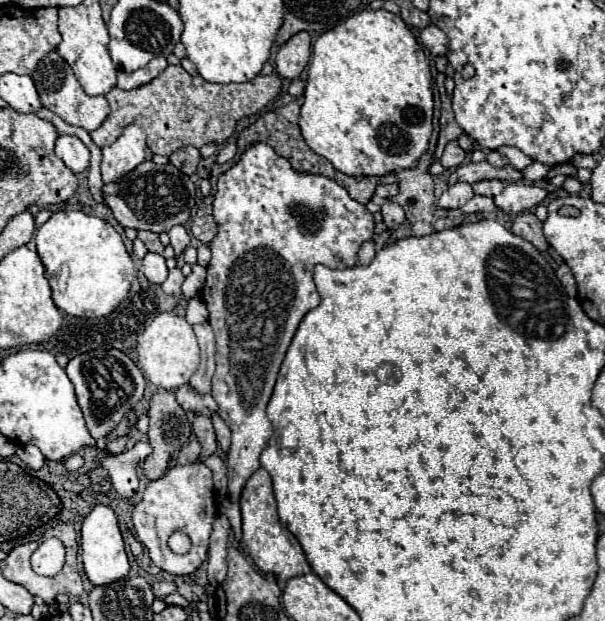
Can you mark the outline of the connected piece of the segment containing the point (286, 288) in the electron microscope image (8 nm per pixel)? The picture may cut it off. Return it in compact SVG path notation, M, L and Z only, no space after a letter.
M257 142L243 152L241 160L219 176L213 216L219 230L209 244L213 258L207 266L201 298L209 310L209 324L217 336L217 372L213 376L211 396L219 406L221 418L233 432L231 450L227 454L229 496L239 500L247 478L261 466L261 450L273 436L273 426L265 408L283 356L301 318L319 304L319 292L313 284L313 266L353 268L357 264L357 250L373 236L375 222L367 206L353 200L343 186L325 176L295 172L285 158L277 156L275 150L263 142Z

